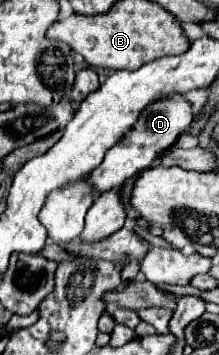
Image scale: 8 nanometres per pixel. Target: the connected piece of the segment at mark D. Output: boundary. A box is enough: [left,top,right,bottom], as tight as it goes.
[89,94,193,196]

